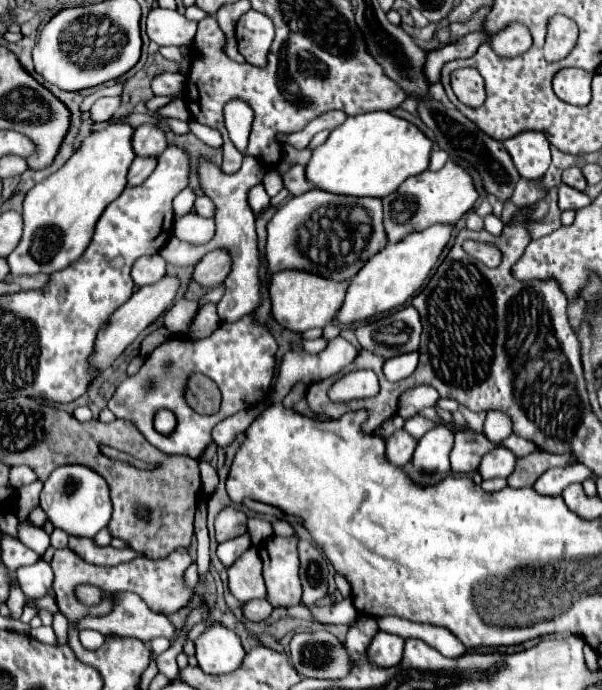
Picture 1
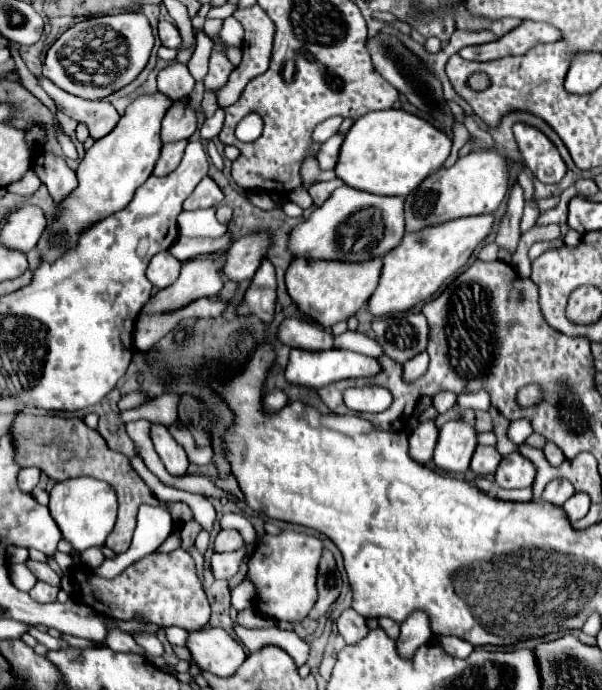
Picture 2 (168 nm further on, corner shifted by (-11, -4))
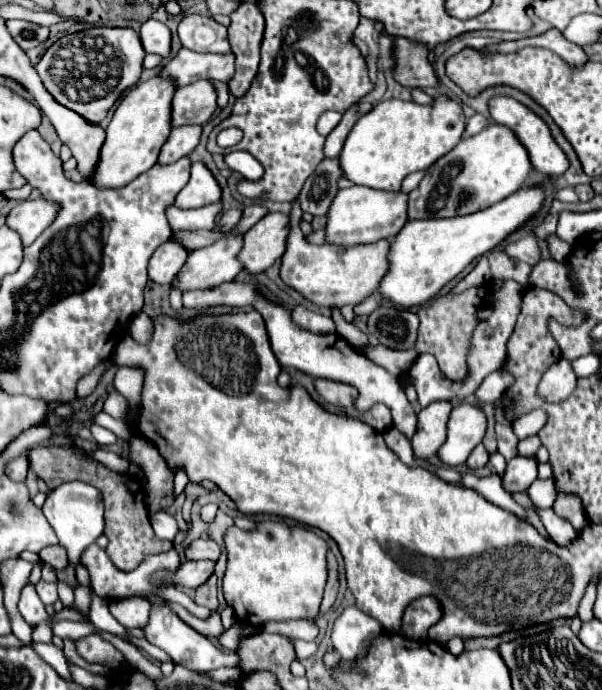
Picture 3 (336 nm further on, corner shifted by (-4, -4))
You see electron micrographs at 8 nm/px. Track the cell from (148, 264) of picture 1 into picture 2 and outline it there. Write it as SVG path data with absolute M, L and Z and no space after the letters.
M161 251L151 259L147 267L147 279L151 281L153 287L165 289L167 285L175 283L175 279L179 277L179 269L181 263L169 251Z

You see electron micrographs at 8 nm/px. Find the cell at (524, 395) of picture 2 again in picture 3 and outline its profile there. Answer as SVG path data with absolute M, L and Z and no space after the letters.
M568 359L556 361L542 376L538 385L538 394L546 401L562 401L576 387L576 375Z

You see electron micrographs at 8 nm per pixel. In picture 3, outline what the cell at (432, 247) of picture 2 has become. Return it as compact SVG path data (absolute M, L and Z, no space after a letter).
M524 185L520 191L512 193L504 201L476 211L472 215L454 219L424 219L408 221L404 229L394 237L390 259L390 271L380 283L380 291L386 299L402 305L414 307L432 299L448 281L462 273L476 257L498 247L508 235L524 227L540 209L546 193L538 185Z

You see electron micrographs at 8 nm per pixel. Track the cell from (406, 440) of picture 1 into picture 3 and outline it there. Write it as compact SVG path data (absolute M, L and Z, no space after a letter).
M436 401L418 413L418 429L412 437L412 449L416 457L428 459L438 453L440 445L446 441L446 425L450 411L450 401Z

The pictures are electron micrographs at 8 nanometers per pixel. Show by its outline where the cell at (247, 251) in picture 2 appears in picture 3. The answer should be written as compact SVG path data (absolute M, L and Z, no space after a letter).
M270 213L260 219L244 235L244 249L238 255L238 259L244 263L244 269L250 273L262 273L272 267L274 261L284 255L288 227L288 213Z

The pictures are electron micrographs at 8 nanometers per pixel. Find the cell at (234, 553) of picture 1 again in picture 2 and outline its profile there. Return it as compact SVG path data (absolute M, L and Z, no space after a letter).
M245 547L231 551L231 553L213 553L213 557L211 557L213 577L215 579L231 579L239 571L241 561L245 559L245 553L247 553Z

